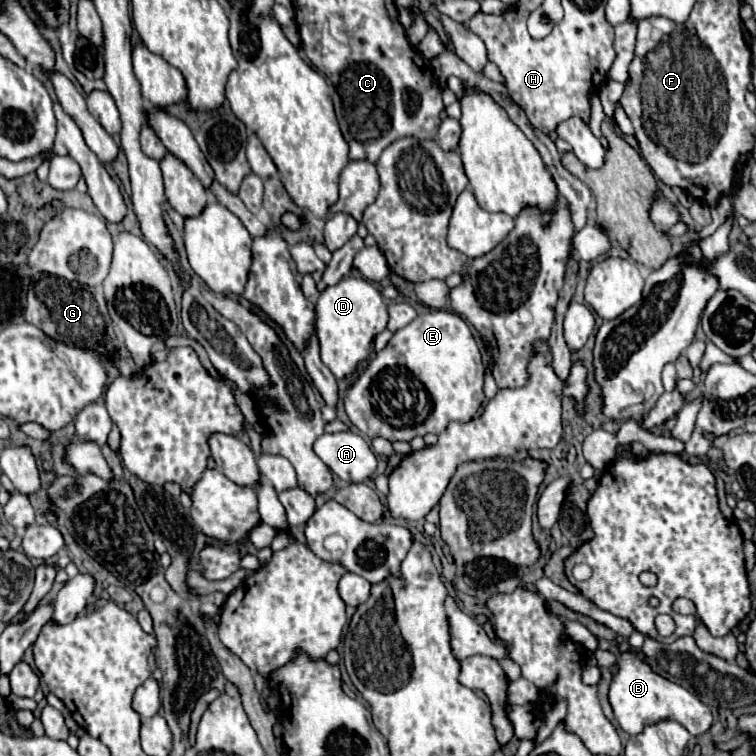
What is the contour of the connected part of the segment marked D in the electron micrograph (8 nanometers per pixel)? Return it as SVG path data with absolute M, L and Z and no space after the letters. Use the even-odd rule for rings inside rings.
M344 276L338 284L328 286L316 300L316 336L322 350L322 362L336 378L354 372L356 366L372 354L372 342L380 330L386 328L388 312L382 294L364 278Z

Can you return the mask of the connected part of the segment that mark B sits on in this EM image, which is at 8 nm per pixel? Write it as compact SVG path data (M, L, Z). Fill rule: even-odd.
M624 650L618 652L618 660L616 660L618 672L612 676L610 682L610 704L614 710L614 718L620 724L620 728L628 734L640 734L644 730L644 726L650 726L654 722L672 718L678 720L680 724L684 724L688 728L688 732L692 736L700 736L702 732L706 732L712 724L712 712L706 704L702 704L694 694L690 694L686 688L682 688L676 682L670 682L666 678L662 678L660 674L656 674L650 664L646 662L646 656L638 650Z

